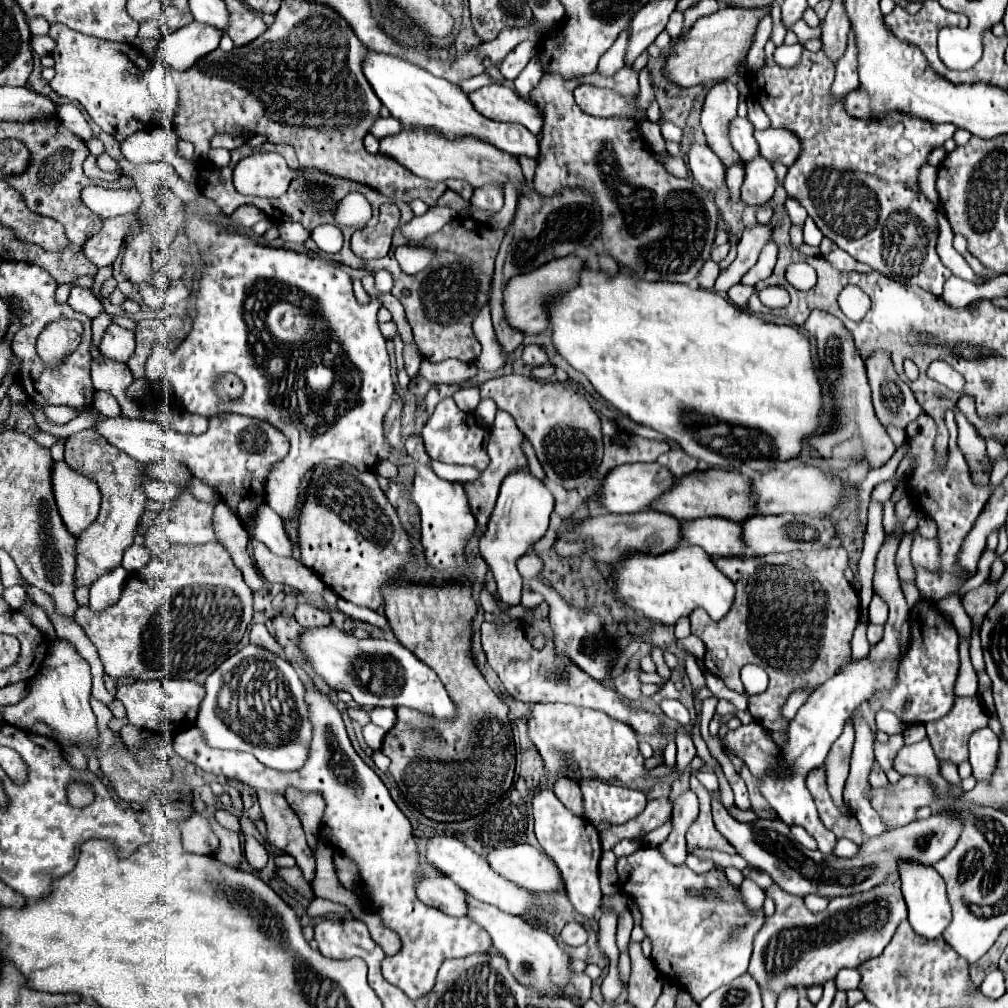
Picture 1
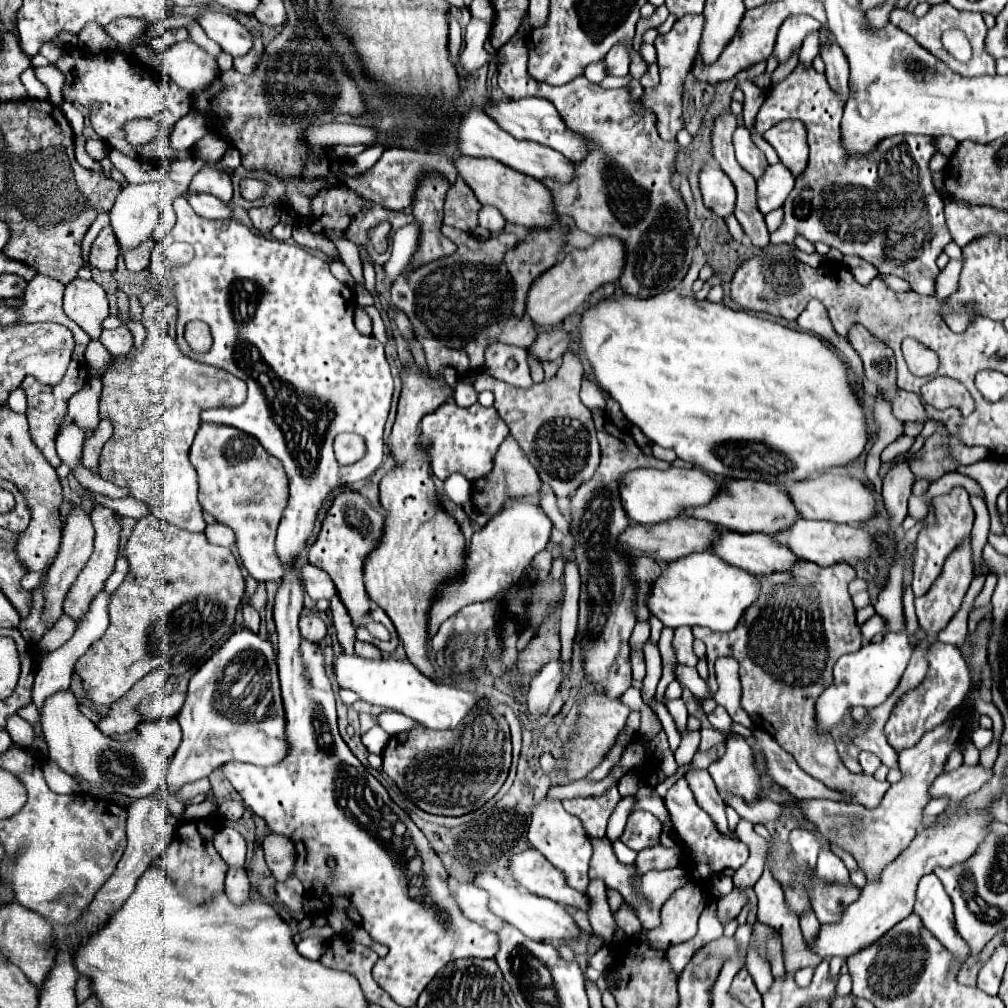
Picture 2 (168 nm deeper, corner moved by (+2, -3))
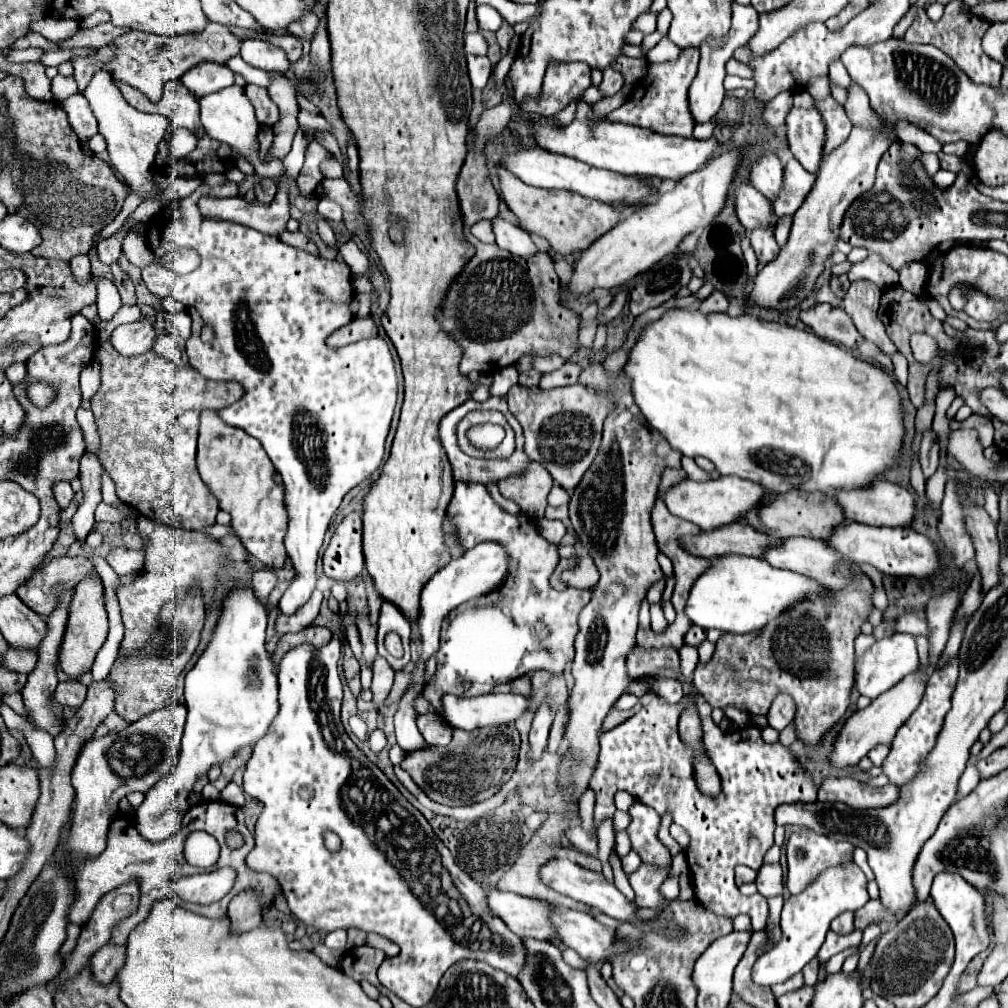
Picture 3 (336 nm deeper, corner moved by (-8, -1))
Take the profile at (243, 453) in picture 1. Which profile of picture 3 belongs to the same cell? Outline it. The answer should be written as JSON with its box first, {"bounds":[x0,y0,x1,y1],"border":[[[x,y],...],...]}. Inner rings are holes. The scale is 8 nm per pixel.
{"bounds":[198,411,288,569],"border":[[[202,411],[198,437],[198,471],[210,493],[218,499],[220,509],[232,515],[230,527],[240,537],[246,551],[270,569],[286,565],[284,535],[288,511],[284,503],[284,483],[276,483],[276,469],[262,449],[260,441],[238,427],[226,425],[216,411]]]}

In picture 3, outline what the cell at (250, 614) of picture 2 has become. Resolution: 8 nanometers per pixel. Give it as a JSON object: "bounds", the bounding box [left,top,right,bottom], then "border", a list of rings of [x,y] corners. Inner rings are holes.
{"bounds":[252,569,276,603],"border":[[[268,569],[254,571],[254,575],[252,575],[252,589],[254,589],[256,597],[260,599],[260,603],[268,601],[268,595],[270,595],[270,591],[274,587],[276,587],[276,575],[274,575],[274,571],[268,571]]]}

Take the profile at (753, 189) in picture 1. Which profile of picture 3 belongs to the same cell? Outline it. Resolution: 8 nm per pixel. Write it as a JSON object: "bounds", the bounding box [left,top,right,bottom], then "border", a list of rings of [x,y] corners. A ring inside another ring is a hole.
{"bounds":[774,159,816,217],"border":[[[790,159],[784,167],[784,183],[780,193],[774,199],[774,213],[778,217],[794,215],[796,209],[806,199],[806,193],[810,193],[816,177],[808,173],[796,159]]]}

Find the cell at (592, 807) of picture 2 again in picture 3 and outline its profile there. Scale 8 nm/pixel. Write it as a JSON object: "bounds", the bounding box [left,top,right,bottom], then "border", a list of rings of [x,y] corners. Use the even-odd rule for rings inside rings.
{"bounds":[590,693,818,931],"border":[[[698,693],[696,705],[704,725],[704,749],[722,779],[720,797],[704,797],[692,777],[692,751],[686,749],[678,737],[678,717],[688,701],[690,695],[684,695],[678,705],[652,699],[614,731],[600,735],[600,755],[590,777],[590,787],[596,791],[594,827],[598,829],[606,819],[614,817],[614,793],[617,791],[634,795],[642,803],[654,807],[660,815],[670,811],[672,821],[690,835],[686,859],[696,899],[718,915],[736,917],[746,913],[752,917],[754,931],[762,931],[766,927],[768,901],[762,895],[742,895],[734,883],[734,867],[742,863],[758,869],[764,853],[774,845],[774,809],[782,803],[814,801],[818,789],[812,783],[810,773],[796,763],[788,747],[764,743],[756,725],[720,731],[710,717],[712,709]]]}

